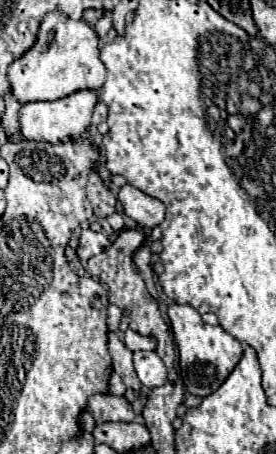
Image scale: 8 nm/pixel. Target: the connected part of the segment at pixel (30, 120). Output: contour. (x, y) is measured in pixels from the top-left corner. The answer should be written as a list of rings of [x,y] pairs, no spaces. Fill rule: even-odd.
[[[75,91],[75,95],[67,95],[57,101],[25,103],[19,111],[21,133],[25,139],[47,141],[47,143],[61,143],[63,139],[79,137],[91,125],[91,113],[93,113],[97,101],[99,101],[97,91]]]

